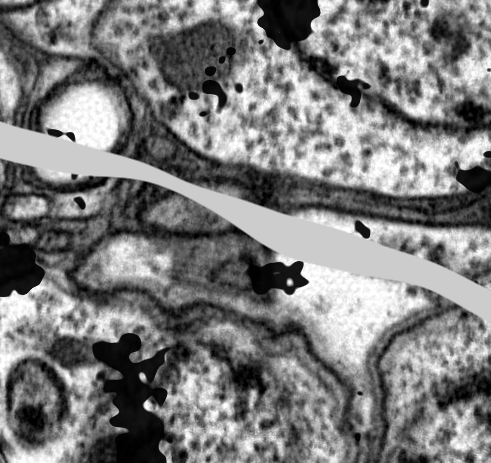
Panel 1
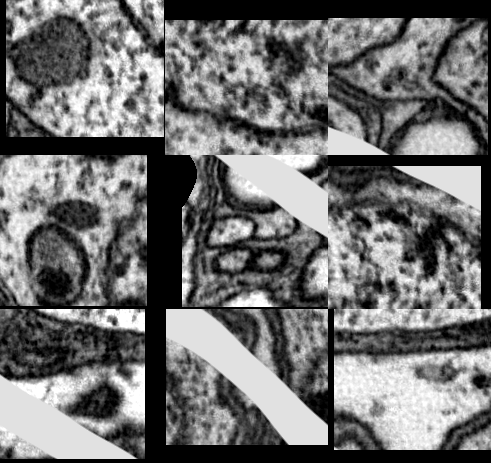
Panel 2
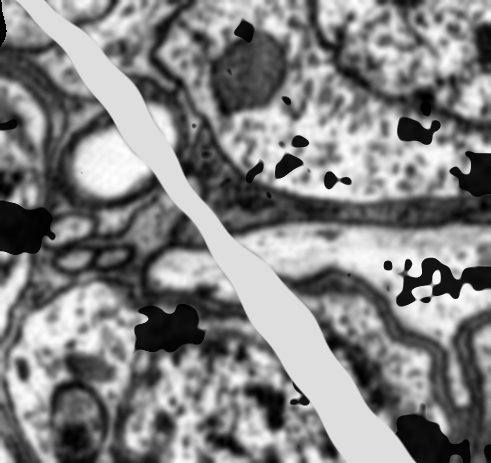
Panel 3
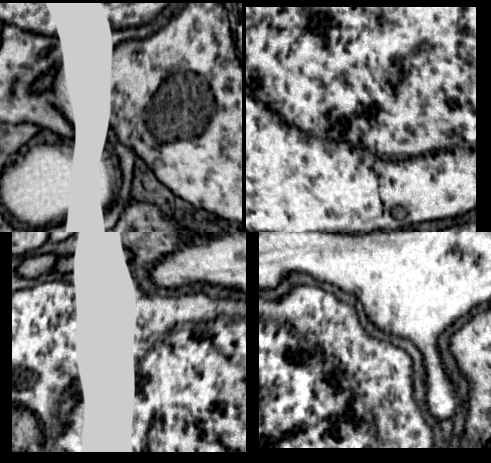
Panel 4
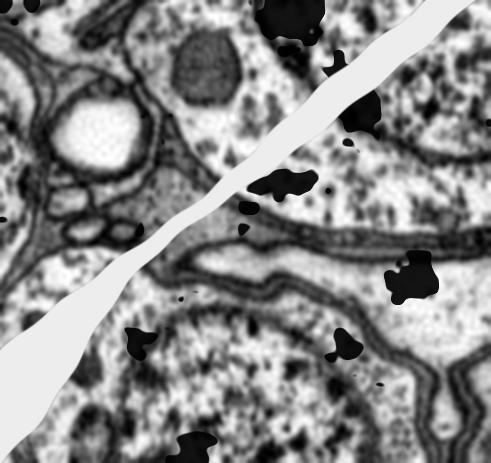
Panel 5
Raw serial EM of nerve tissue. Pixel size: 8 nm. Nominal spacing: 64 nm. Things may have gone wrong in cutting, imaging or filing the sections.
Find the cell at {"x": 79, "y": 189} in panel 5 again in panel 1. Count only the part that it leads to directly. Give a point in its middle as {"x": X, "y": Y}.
{"x": 17, "y": 207}

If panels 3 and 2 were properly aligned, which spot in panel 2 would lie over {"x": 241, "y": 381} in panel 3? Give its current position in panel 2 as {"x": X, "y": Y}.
{"x": 393, "y": 230}

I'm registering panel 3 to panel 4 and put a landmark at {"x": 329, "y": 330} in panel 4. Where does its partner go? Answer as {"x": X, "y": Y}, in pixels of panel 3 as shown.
{"x": 361, "y": 320}

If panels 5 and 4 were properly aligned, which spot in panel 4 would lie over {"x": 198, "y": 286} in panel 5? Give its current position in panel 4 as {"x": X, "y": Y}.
{"x": 204, "y": 290}

